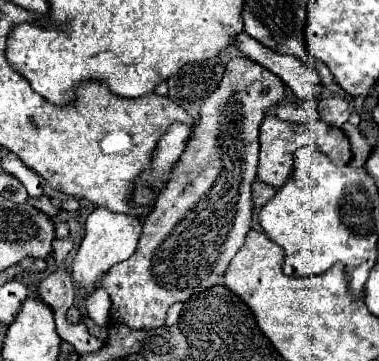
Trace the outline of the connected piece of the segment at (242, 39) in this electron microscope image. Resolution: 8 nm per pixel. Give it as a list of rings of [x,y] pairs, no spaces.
[[[246,32],[236,36],[236,42],[240,52],[244,52],[248,58],[256,60],[270,72],[274,72],[296,96],[300,98],[318,98],[322,92],[322,82],[316,70],[302,64],[294,56],[278,54],[274,50],[268,50],[254,38],[248,38]]]

